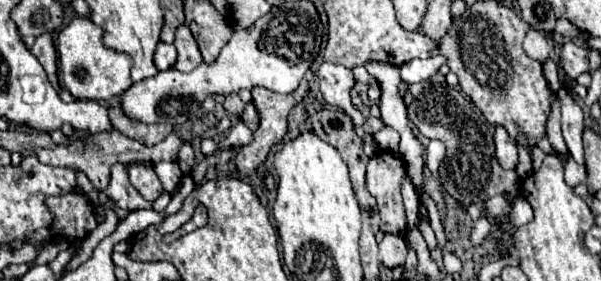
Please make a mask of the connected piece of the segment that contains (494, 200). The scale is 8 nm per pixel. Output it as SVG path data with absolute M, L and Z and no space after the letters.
M495 195L491 199L487 199L485 203L485 217L489 221L493 219L503 219L503 217L509 217L513 205L509 203L509 199L505 195Z

